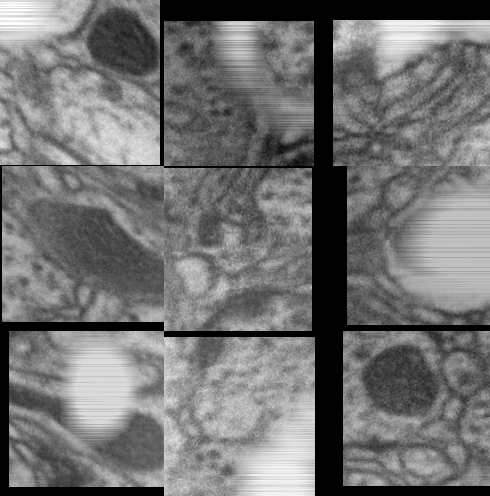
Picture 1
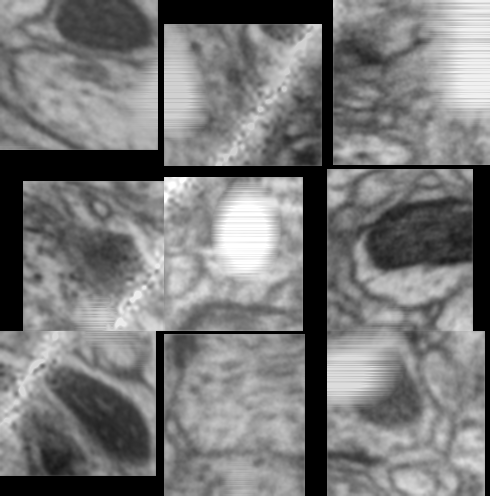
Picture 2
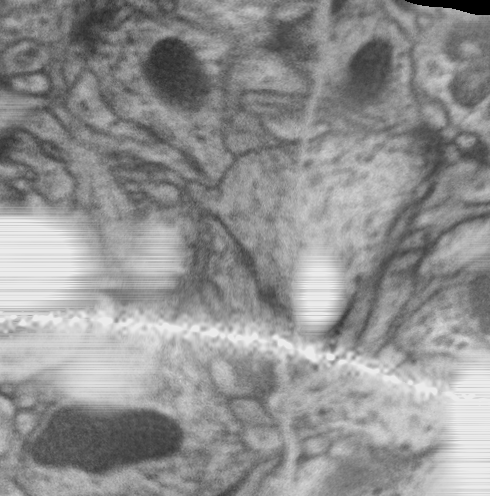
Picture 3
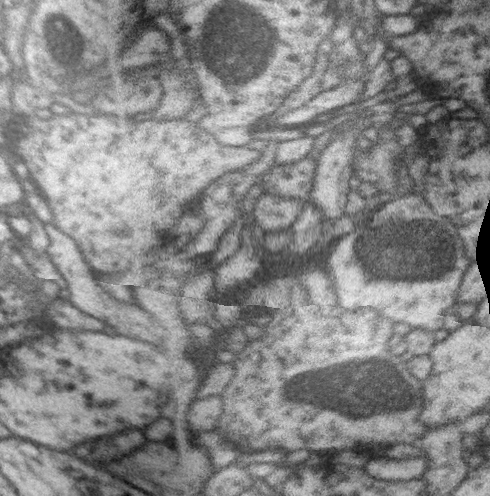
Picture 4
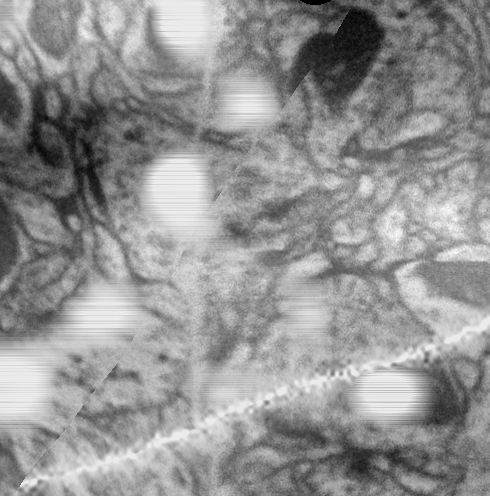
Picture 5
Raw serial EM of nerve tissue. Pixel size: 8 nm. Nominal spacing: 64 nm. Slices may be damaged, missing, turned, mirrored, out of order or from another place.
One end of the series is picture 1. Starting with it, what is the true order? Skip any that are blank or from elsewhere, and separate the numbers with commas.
1, 2, 3, 4, 5

